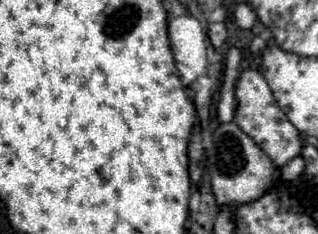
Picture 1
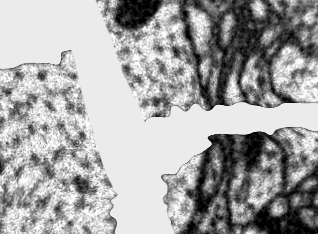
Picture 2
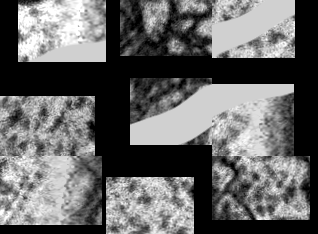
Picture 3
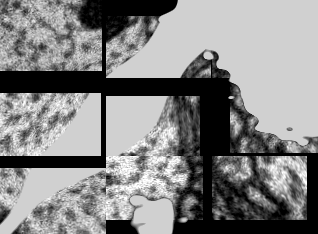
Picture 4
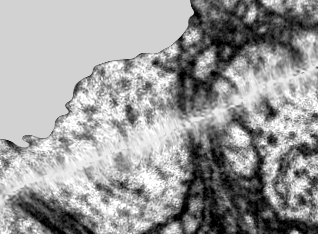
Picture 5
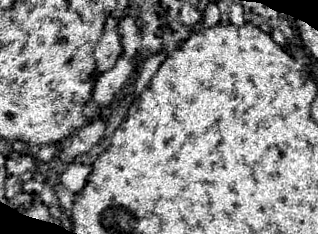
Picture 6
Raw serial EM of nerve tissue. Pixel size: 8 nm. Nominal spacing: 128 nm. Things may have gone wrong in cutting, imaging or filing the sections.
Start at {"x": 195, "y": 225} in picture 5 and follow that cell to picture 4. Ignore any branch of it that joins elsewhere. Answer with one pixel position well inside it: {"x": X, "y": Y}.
{"x": 188, "y": 203}

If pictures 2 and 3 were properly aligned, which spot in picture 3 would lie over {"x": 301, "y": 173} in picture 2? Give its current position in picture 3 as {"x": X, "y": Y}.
{"x": 190, "y": 5}

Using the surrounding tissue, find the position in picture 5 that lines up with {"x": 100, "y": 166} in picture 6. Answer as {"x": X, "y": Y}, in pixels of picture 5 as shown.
{"x": 179, "y": 51}

